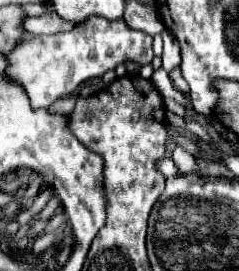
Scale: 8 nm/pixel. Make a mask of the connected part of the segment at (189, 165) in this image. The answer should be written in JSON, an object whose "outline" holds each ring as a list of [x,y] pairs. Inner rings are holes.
{"outline":[[[176,146],[174,152],[172,152],[172,160],[176,162],[178,166],[178,172],[180,174],[190,174],[192,170],[196,170],[196,162],[194,162],[194,156],[188,154],[182,146]]]}

